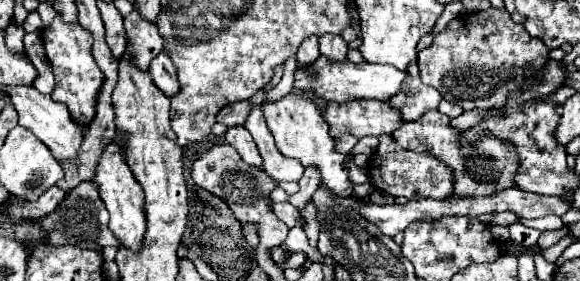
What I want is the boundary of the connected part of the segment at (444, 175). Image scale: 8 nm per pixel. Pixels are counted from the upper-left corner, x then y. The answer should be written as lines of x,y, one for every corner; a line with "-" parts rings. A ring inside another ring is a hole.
380,136
378,150
372,154
370,164
368,164
368,176
370,176
370,182
378,190
394,198
404,196
408,200
420,200
420,198
444,200
446,196
454,192
452,170
442,160
430,154
418,154
412,150
404,150
392,140
392,136

